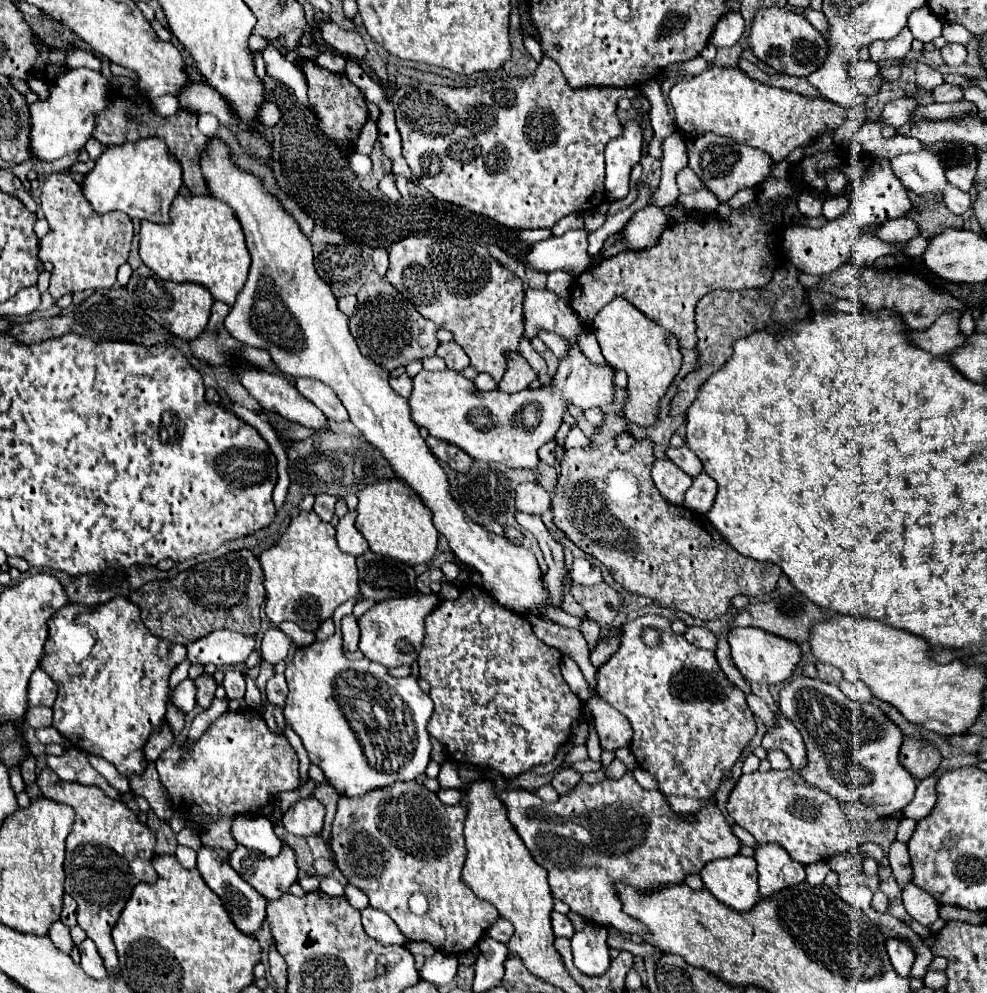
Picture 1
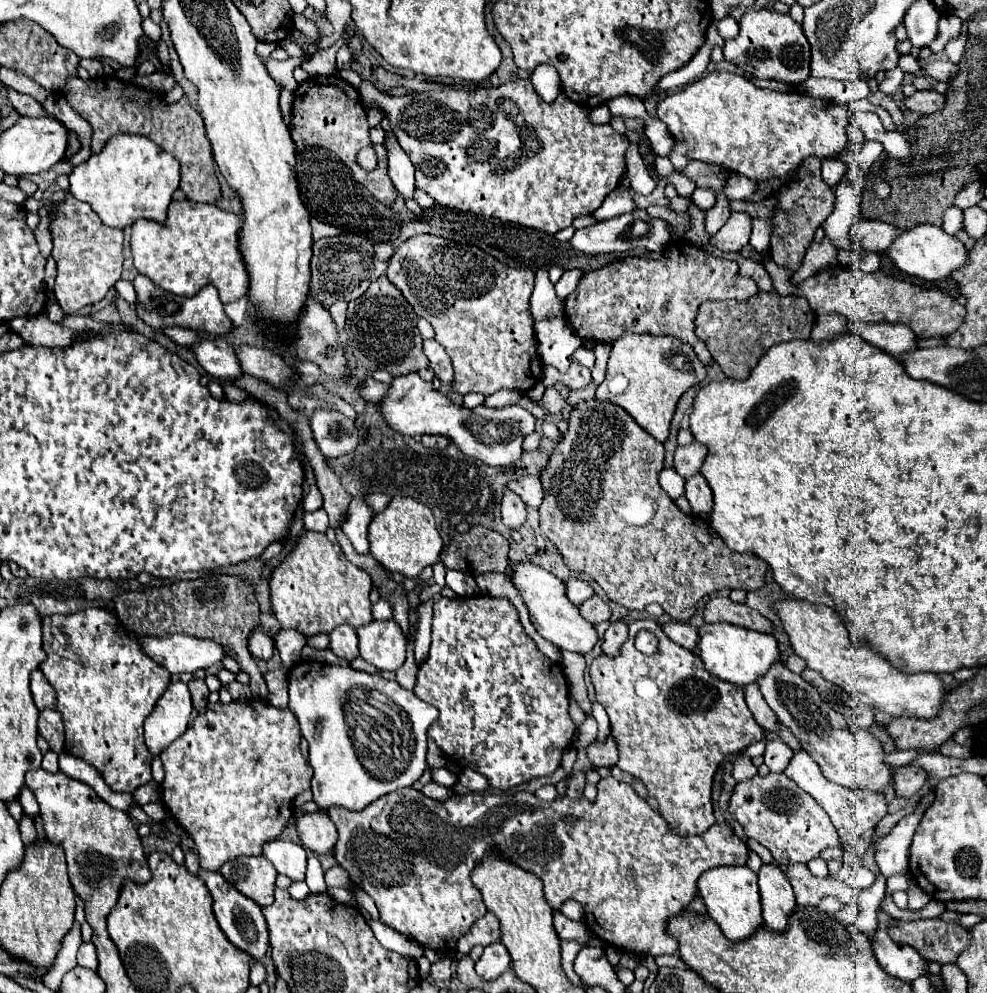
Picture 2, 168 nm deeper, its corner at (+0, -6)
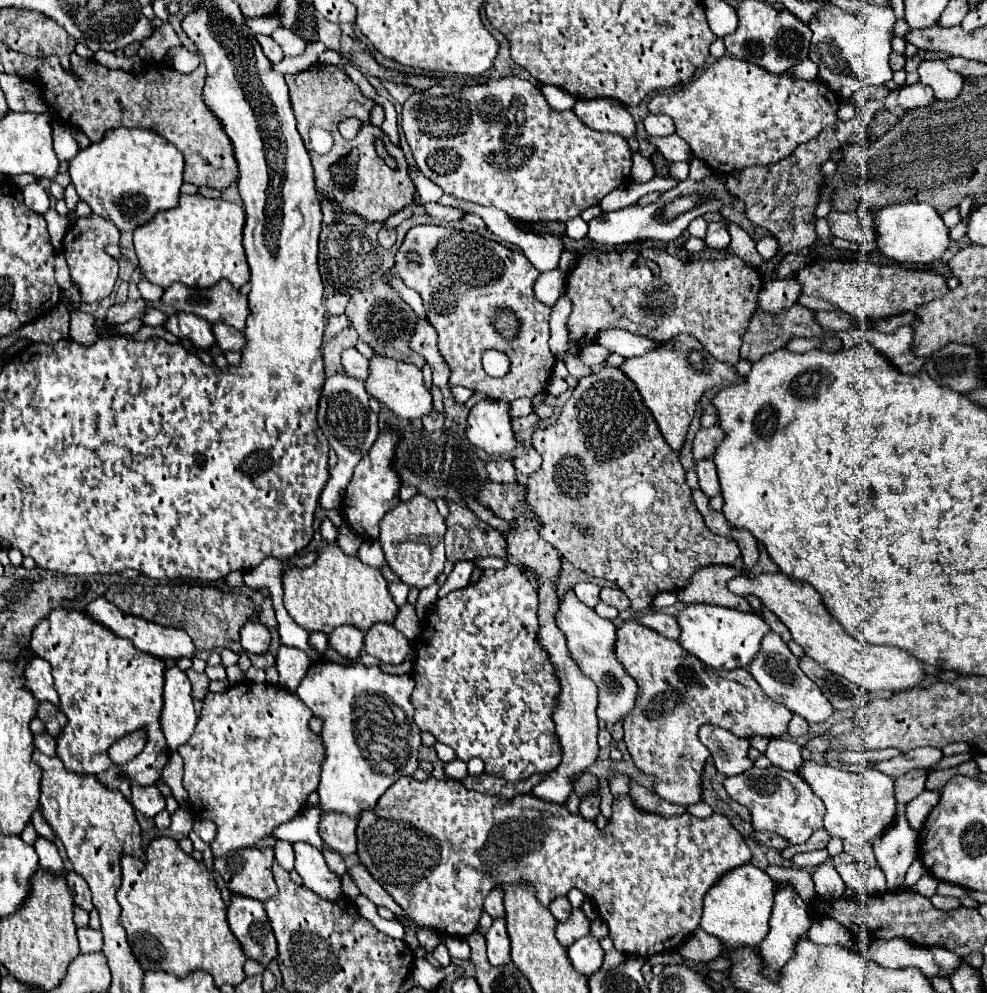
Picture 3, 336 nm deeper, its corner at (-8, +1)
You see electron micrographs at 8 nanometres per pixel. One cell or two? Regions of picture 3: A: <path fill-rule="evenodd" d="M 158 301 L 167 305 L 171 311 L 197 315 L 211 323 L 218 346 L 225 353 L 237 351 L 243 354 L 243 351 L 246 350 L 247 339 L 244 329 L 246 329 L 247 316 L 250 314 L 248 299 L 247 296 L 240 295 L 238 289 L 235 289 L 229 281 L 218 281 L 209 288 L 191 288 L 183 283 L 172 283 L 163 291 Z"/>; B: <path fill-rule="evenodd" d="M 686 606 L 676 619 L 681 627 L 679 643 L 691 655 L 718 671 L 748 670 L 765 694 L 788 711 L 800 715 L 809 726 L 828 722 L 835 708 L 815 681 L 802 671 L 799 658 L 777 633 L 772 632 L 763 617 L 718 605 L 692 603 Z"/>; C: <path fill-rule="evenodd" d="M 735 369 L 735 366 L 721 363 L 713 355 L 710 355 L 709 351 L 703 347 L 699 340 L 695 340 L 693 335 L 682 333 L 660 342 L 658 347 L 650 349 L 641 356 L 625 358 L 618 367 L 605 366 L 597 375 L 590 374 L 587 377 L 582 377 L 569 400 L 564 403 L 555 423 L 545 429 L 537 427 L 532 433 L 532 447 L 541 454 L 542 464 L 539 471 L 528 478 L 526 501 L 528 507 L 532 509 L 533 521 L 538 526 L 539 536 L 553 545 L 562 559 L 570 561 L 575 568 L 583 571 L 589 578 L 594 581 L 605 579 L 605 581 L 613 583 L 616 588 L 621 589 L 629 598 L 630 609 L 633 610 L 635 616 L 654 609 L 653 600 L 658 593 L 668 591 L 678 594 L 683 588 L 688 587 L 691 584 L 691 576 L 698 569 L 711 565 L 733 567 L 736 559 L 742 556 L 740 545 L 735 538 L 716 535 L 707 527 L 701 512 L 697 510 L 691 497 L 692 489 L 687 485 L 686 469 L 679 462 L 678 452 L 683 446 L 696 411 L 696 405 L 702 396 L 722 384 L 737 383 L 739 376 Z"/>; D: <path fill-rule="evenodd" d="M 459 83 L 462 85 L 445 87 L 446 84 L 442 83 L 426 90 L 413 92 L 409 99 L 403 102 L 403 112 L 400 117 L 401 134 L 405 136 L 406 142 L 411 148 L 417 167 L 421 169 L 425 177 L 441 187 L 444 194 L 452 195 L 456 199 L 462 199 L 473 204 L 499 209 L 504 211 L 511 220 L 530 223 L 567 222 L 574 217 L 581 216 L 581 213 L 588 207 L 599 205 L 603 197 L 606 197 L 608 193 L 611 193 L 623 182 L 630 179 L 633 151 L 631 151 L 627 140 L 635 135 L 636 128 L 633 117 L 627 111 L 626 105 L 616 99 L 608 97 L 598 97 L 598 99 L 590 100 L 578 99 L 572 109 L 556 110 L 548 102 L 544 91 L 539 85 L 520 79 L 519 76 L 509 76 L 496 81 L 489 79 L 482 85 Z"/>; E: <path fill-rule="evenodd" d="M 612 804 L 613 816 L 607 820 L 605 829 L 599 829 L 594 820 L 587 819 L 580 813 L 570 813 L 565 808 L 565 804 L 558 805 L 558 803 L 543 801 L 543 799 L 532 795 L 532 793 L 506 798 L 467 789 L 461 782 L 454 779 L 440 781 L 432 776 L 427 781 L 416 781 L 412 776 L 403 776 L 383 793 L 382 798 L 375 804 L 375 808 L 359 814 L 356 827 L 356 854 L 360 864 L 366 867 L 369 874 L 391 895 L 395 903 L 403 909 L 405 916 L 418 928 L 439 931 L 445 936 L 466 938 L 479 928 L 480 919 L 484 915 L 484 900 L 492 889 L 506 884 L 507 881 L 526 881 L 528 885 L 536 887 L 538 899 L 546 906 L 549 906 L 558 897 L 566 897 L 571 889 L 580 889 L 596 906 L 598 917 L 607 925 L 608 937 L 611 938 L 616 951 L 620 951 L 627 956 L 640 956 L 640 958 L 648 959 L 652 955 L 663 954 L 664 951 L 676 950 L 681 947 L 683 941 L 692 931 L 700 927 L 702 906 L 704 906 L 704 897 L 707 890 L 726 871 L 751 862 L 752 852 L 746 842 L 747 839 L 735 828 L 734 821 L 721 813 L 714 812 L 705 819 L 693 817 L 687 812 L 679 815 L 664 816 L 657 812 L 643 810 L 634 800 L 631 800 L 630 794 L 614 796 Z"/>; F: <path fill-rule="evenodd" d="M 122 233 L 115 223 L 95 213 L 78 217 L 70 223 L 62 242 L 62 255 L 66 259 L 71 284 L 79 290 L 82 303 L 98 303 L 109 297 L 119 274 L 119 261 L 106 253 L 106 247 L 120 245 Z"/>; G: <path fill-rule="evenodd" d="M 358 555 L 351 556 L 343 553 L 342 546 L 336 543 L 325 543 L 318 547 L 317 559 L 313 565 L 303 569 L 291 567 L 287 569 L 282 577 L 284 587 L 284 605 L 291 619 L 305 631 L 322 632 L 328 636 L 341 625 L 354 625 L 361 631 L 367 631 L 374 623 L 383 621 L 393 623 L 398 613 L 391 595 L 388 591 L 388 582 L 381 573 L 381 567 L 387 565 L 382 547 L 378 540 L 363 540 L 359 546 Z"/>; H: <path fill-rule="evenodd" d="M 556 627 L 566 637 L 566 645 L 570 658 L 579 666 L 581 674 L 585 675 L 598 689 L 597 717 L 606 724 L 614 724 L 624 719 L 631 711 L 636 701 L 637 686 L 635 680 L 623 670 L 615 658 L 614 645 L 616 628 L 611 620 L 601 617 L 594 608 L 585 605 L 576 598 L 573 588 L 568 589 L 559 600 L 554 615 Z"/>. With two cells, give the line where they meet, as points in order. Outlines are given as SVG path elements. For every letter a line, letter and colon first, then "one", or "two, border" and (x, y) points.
A: two, border (212, 324), (219, 321), (223, 322), (243, 332)
B: two, border (771, 633), (762, 639), (760, 651), (750, 663), (748, 669)
C: two, border (617, 368), (634, 384), (644, 406), (652, 415), (664, 440), (677, 452)
D: two, border (572, 109), (588, 126), (597, 130), (621, 134), (627, 139)
E: one
F: one
G: two, border (355, 556), (358, 556), (366, 564), (379, 568)
H: one

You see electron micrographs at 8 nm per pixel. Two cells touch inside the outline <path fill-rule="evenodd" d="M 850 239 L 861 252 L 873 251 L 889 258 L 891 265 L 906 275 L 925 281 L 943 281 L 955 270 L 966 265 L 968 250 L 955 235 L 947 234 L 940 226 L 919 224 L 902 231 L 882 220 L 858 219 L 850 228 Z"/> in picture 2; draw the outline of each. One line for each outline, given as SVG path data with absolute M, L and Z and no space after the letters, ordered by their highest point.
M858 219L851 226L849 236L861 252L871 250L883 254L895 238L900 237L901 231L897 226L882 220Z
M923 223L910 230L901 231L900 237L895 238L883 255L901 273L936 282L949 278L951 273L966 265L968 250L955 235L947 234L940 226Z

